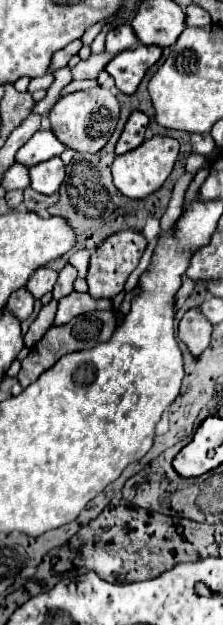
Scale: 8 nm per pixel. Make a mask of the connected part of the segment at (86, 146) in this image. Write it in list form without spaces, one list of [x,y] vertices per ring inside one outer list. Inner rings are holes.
[[[104,87],[76,91],[76,93],[70,93],[66,97],[60,97],[56,101],[56,105],[52,107],[50,115],[48,115],[54,135],[66,147],[70,147],[74,151],[80,151],[80,153],[96,153],[96,151],[100,151],[106,145],[106,141],[110,139],[110,135],[114,133],[118,117],[120,117],[118,99],[114,97],[112,91],[108,91]]]

